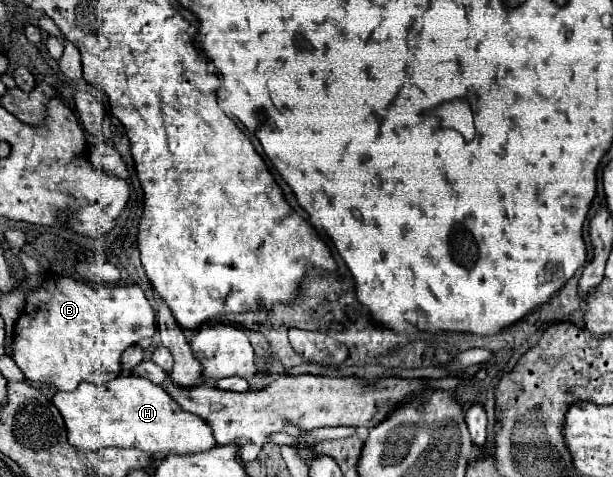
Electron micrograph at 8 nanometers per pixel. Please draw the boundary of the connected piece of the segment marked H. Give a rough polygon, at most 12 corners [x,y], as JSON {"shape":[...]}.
{"shape":[[119,376],[57,392],[81,452],[197,454],[209,424],[159,384]]}

